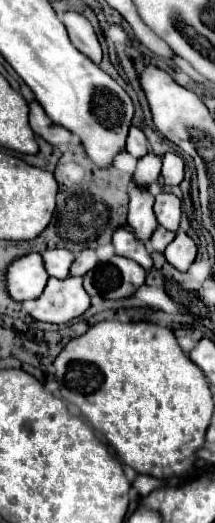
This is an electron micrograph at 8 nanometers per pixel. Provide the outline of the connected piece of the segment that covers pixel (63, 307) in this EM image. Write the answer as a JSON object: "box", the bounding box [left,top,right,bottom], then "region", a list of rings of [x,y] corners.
{"box":[30,277,90,323],"region":[[[50,277],[44,293],[36,299],[36,309],[30,313],[38,321],[68,323],[90,307],[90,295],[82,285],[82,277],[54,279]]]}

